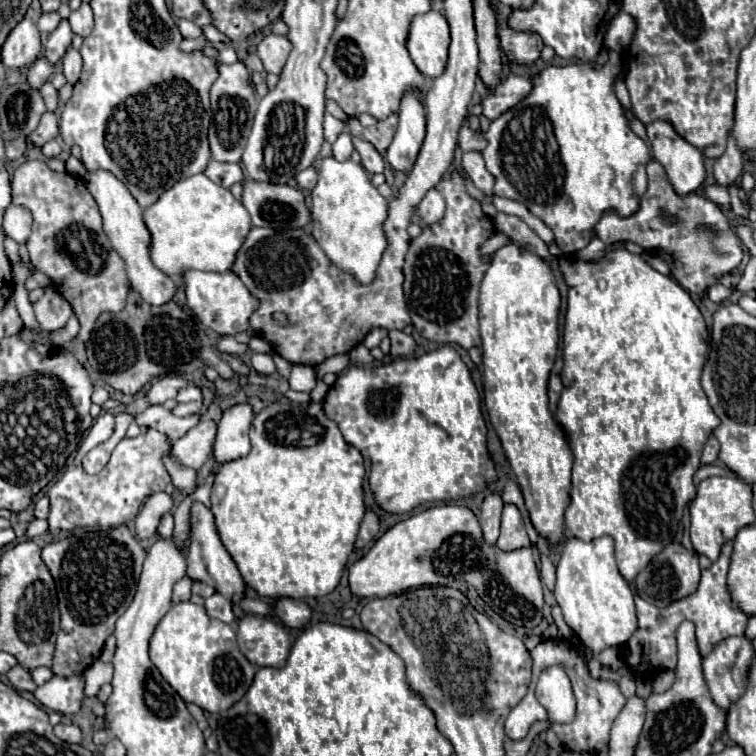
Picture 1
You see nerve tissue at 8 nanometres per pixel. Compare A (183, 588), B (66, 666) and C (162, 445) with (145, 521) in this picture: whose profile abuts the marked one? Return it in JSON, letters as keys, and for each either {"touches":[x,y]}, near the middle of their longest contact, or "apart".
{"A":"apart","B":{"touches":[136,536]},"C":{"touches":[145,501]}}

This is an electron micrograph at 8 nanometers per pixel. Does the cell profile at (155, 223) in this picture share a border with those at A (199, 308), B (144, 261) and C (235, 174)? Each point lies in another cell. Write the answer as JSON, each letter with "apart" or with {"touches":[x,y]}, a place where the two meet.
{"A":{"touches":[204,271]},"B":{"touches":[149,250]},"C":{"touches":[214,182]}}

